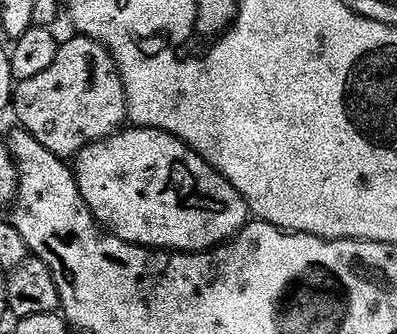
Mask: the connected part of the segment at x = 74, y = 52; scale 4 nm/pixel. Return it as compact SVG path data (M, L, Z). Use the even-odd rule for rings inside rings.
M76 36L76 39L72 43L63 47L62 53L59 58L56 59L56 63L50 67L46 72L42 72L38 76L21 81L18 86L18 98L24 101L24 122L23 125L27 131L31 134L35 134L38 141L46 147L51 154L59 156L61 159L68 160L68 157L79 156L84 150L96 145L97 142L104 141L105 138L110 138L114 134L120 133L125 129L128 116L130 118L130 97L129 92L126 89L125 80L121 77L121 67L117 63L117 59L114 57L112 50L108 46L101 42L96 42L93 38L87 36Z

